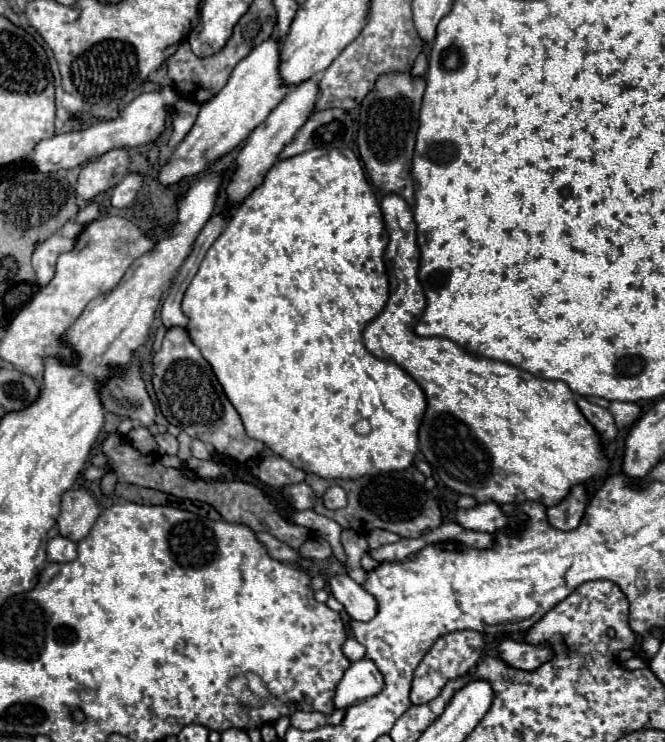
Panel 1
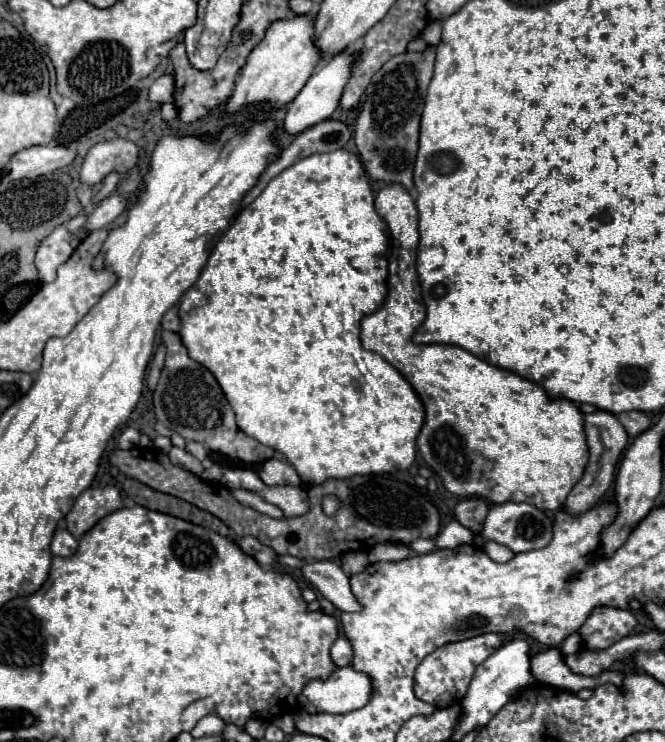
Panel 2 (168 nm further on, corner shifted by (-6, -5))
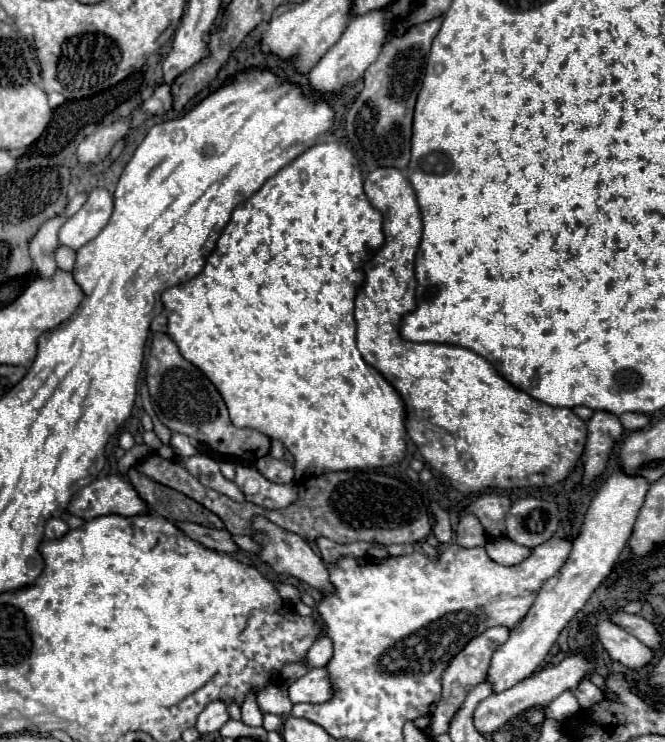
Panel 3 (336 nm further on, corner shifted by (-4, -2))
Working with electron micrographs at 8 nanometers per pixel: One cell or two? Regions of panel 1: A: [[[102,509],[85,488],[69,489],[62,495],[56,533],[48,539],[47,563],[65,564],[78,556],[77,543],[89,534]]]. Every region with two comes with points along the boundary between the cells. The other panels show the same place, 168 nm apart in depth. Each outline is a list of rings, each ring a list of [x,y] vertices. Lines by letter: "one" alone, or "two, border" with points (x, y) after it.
A: two, border (55, 533), (64, 535), (76, 543)

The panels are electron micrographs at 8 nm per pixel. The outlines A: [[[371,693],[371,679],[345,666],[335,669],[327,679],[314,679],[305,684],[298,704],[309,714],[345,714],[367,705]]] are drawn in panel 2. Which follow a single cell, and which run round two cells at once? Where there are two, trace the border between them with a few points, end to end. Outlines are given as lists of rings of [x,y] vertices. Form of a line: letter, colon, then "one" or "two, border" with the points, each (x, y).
A: one

